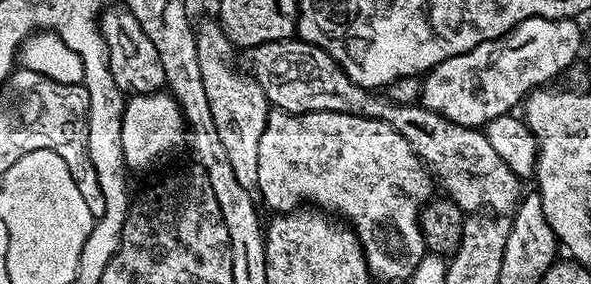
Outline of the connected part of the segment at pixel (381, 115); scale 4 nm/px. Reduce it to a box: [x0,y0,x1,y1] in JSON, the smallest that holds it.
[249,39,520,215]

